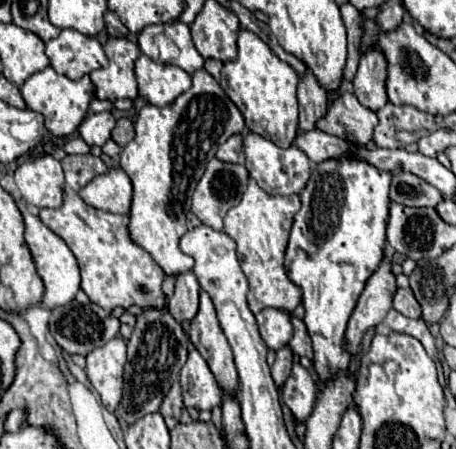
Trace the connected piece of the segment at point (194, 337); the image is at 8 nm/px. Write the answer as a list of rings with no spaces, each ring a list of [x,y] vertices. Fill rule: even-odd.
[[[200,291],[200,309],[190,323],[188,337],[196,345],[200,355],[206,359],[206,363],[210,365],[218,385],[224,391],[236,393],[238,391],[238,373],[234,367],[232,349],[228,345],[226,335],[222,333],[214,303],[206,291]]]

